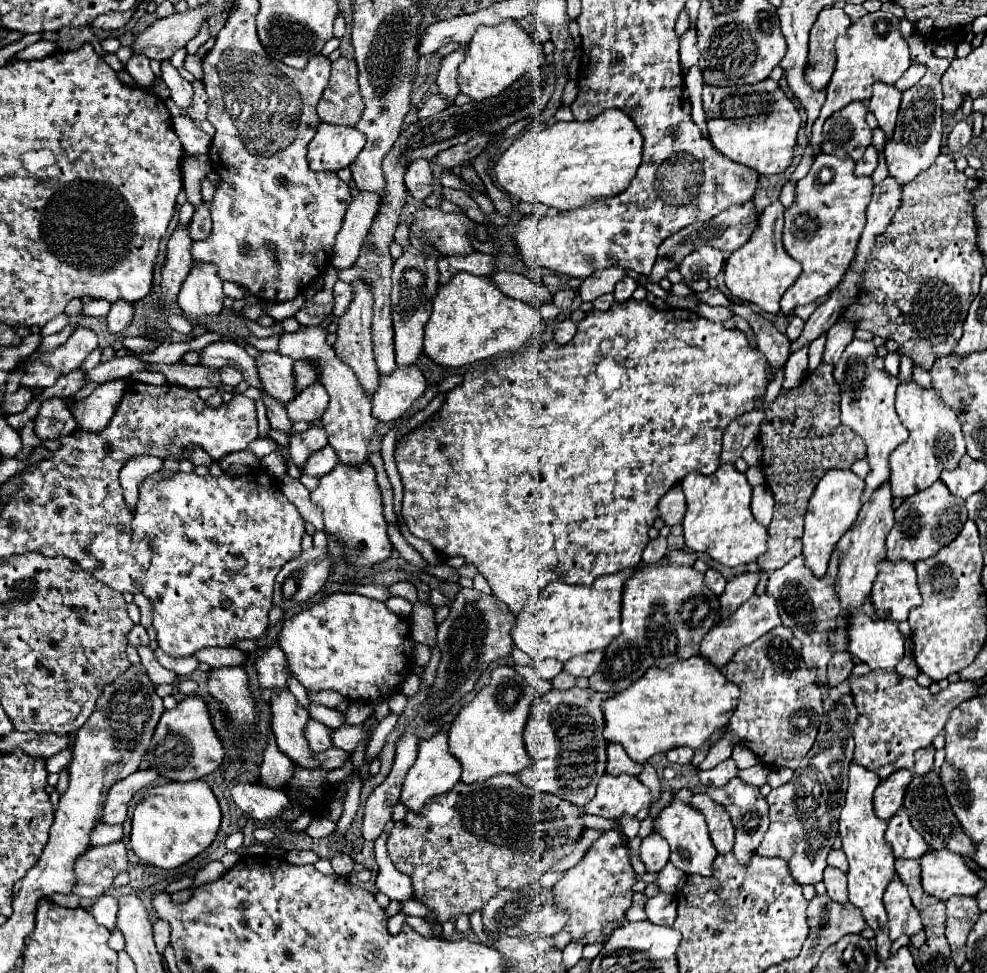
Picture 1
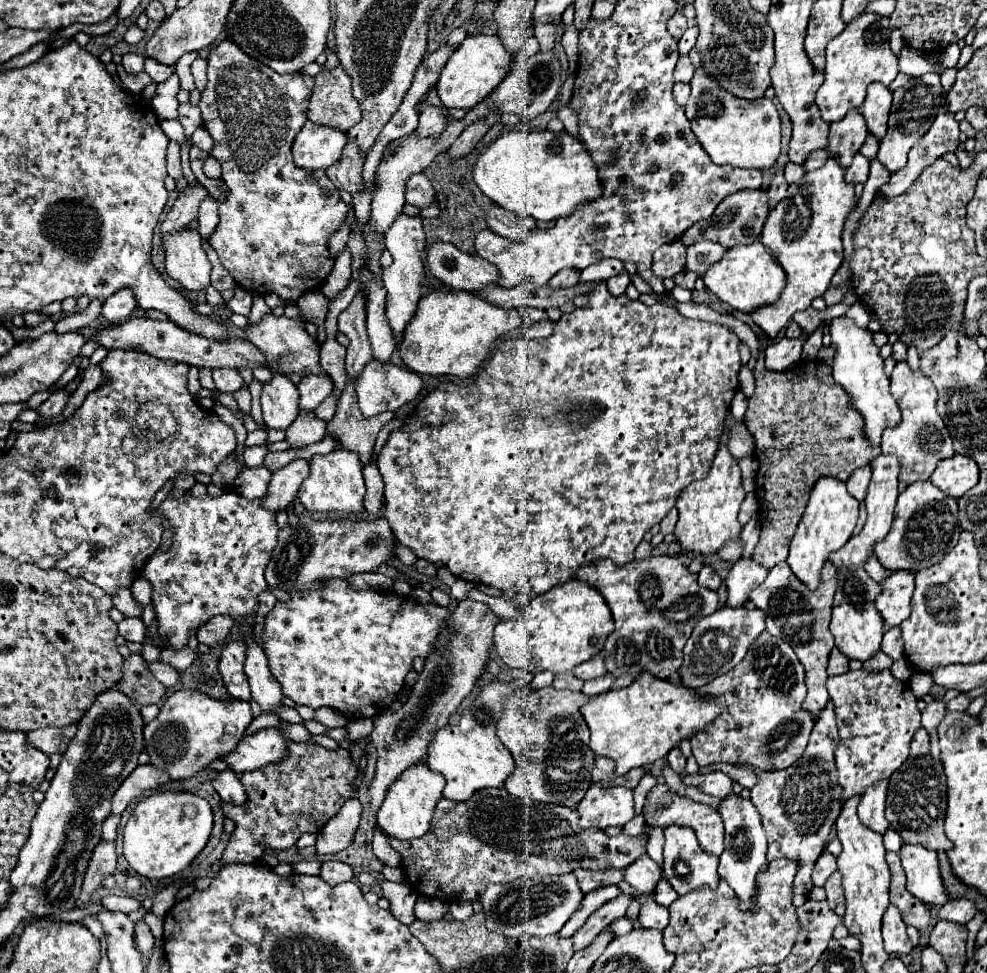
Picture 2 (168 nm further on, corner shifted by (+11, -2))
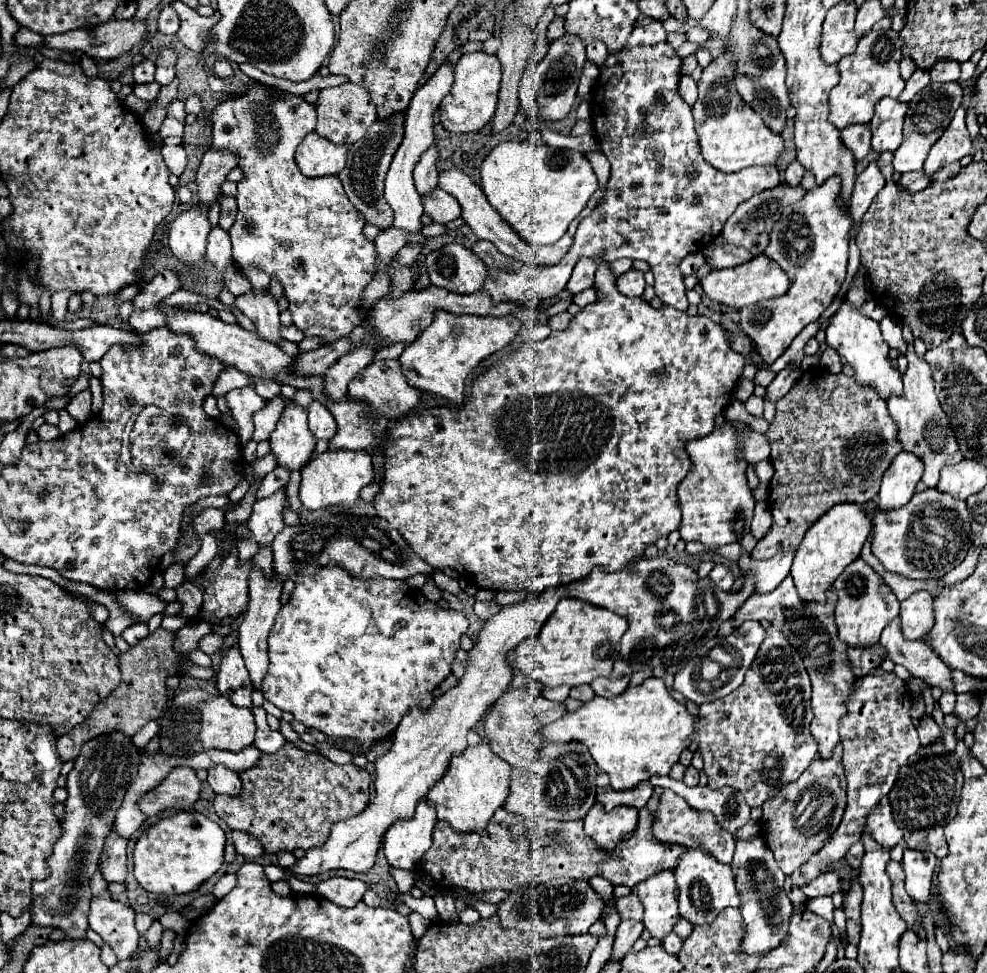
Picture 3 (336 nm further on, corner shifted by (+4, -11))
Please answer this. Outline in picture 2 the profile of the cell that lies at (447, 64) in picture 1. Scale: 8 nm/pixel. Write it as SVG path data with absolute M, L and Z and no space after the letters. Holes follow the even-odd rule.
M425 106L421 108L419 114L419 128L417 132L421 136L437 136L441 134L441 130L445 130L447 126L447 118L443 116L443 110L439 106Z

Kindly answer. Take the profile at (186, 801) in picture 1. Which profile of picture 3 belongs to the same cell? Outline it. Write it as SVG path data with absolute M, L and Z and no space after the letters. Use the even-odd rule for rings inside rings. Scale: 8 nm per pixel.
M178 811L142 833L134 847L134 877L150 893L184 895L196 891L224 861L226 835L202 813Z

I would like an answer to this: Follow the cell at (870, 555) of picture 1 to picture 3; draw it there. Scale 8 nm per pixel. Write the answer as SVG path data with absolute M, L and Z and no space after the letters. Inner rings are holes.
M906 451L896 455L892 465L882 477L882 487L878 493L878 505L884 511L904 507L916 491L916 483L922 479L924 463Z

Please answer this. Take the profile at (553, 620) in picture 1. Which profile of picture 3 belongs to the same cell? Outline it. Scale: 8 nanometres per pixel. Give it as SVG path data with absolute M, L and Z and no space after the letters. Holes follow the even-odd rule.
M562 599L554 613L546 619L536 637L522 641L516 653L516 667L546 687L592 683L596 677L608 677L614 661L620 657L620 639L628 629L628 621L608 609L594 607L586 601Z

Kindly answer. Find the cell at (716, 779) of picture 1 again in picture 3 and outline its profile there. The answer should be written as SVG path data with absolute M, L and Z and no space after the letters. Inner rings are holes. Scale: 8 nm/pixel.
M652 775L650 783L654 787L664 787L672 789L680 797L688 801L688 805L696 811L710 811L714 813L716 821L720 827L736 835L740 827L744 827L750 819L750 807L740 795L740 791L732 787L722 787L722 789L710 789L710 787L688 787L684 781L676 781L668 775Z

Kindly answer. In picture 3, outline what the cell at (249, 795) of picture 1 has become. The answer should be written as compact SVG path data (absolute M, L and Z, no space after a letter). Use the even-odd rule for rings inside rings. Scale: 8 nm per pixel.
M210 767L208 769L208 783L214 793L224 793L236 797L242 791L242 781L236 771L228 771L228 767Z

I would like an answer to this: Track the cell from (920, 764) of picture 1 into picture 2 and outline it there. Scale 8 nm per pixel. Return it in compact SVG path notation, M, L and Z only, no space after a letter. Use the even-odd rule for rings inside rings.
M919 728L917 734L913 736L913 742L911 742L911 756L917 758L927 752L929 752L929 734L925 732L925 728Z

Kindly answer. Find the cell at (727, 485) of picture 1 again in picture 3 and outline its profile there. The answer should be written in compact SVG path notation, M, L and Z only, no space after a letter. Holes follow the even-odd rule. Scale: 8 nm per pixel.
M724 421L716 425L710 435L694 439L686 445L692 461L692 469L678 485L678 499L682 509L682 521L678 531L684 541L700 541L706 547L718 547L726 543L738 543L750 531L754 515L754 499L746 481L746 459L738 443L738 431L734 423Z

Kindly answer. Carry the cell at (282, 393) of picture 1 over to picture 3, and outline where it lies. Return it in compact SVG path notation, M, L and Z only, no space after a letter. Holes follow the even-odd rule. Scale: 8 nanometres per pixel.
M290 405L270 435L270 449L280 467L300 471L312 457L316 437L310 435L304 407Z

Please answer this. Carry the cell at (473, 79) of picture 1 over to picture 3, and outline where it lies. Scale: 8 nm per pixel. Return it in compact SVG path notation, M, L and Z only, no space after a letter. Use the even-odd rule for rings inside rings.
M484 51L464 53L454 71L452 91L440 105L440 123L450 133L478 133L486 123L492 121L500 89L500 63L494 55Z

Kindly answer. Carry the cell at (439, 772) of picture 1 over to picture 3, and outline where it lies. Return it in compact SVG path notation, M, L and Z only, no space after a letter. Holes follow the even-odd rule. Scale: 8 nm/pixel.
M422 799L416 813L408 821L396 823L384 835L384 855L390 867L414 869L422 855L430 849L432 829L436 825L436 811Z

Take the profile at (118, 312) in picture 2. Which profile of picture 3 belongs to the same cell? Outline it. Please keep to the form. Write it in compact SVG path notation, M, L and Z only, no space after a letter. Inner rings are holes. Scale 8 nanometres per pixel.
M164 269L150 283L146 283L142 287L142 291L134 297L132 303L140 311L142 309L152 309L158 301L162 301L164 297L172 295L178 289L180 289L180 275L174 269Z

